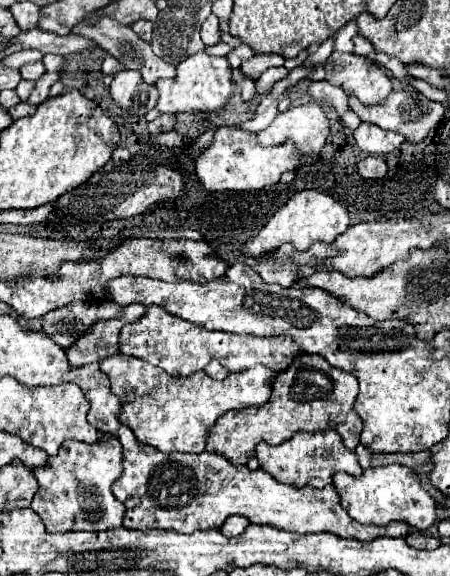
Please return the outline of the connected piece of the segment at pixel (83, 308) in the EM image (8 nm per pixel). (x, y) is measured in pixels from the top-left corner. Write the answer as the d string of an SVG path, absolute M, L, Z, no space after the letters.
M70 302L68 306L62 306L58 310L48 312L42 318L26 320L18 316L20 326L26 330L44 330L58 346L64 350L80 336L92 322L104 318L116 318L120 314L120 306L114 302Z

